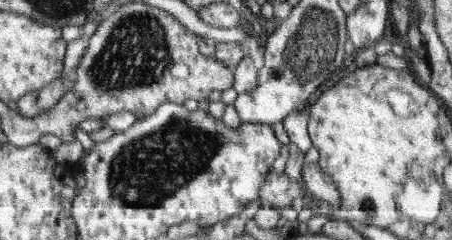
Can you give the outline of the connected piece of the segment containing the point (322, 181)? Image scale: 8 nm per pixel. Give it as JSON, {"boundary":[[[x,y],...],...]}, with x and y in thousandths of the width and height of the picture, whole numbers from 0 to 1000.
{"boundary":[[[706,675],[673,683],[668,746],[675,754],[677,792],[684,804],[750,875],[752,846],[757,846],[752,792],[748,792],[748,775],[735,754],[730,729],[708,704]]]}

